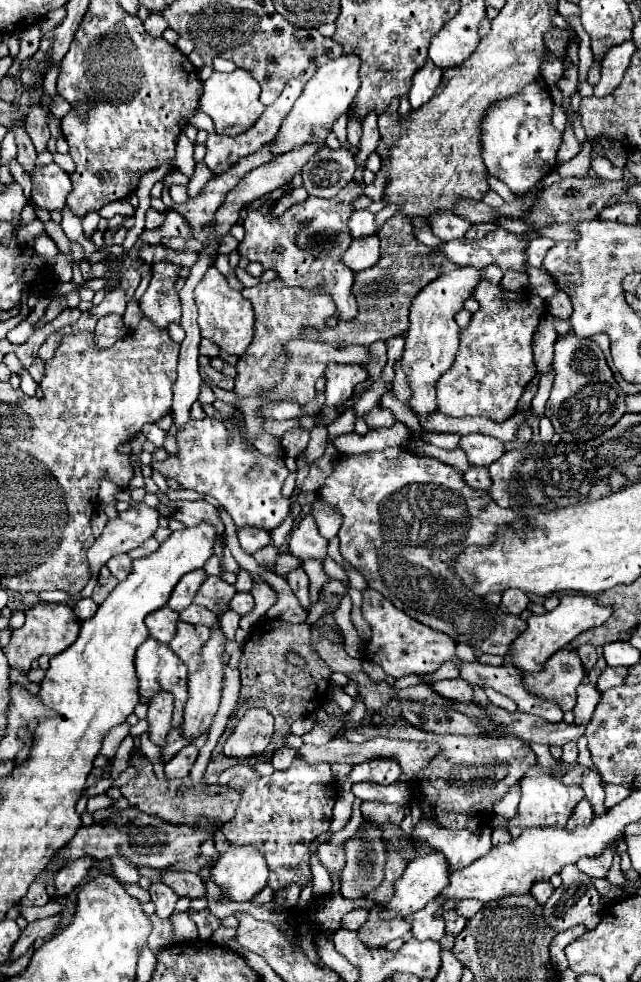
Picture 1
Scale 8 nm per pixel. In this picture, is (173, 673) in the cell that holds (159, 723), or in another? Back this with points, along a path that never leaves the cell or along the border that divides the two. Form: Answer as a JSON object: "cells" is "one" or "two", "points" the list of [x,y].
{"cells":"two","points":[[150,699],[152,696],[159,694],[160,690],[167,690],[172,694],[174,697],[174,709],[171,729]]}

